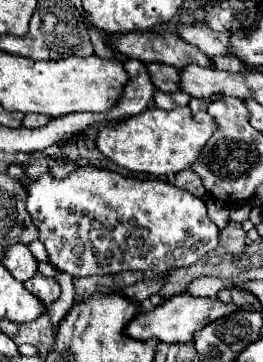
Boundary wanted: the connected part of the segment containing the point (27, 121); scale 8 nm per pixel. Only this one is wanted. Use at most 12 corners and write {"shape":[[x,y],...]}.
{"shape":[[26,114],[24,126],[26,128],[40,128],[46,126],[52,118]]}

